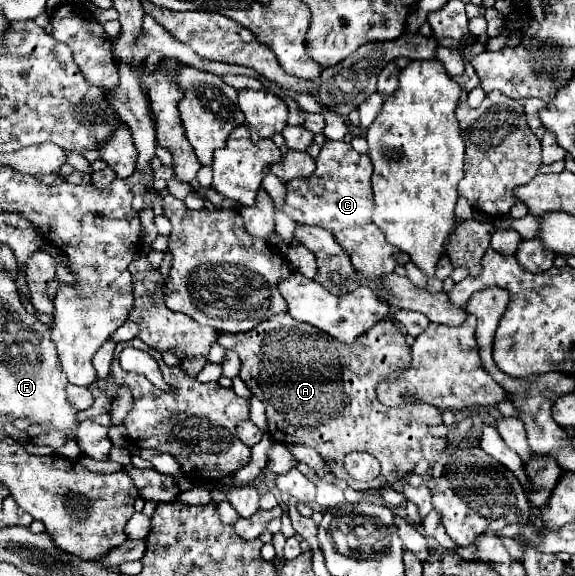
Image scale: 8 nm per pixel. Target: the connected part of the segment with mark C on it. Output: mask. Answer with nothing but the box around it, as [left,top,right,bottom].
[282,140,410,280]

